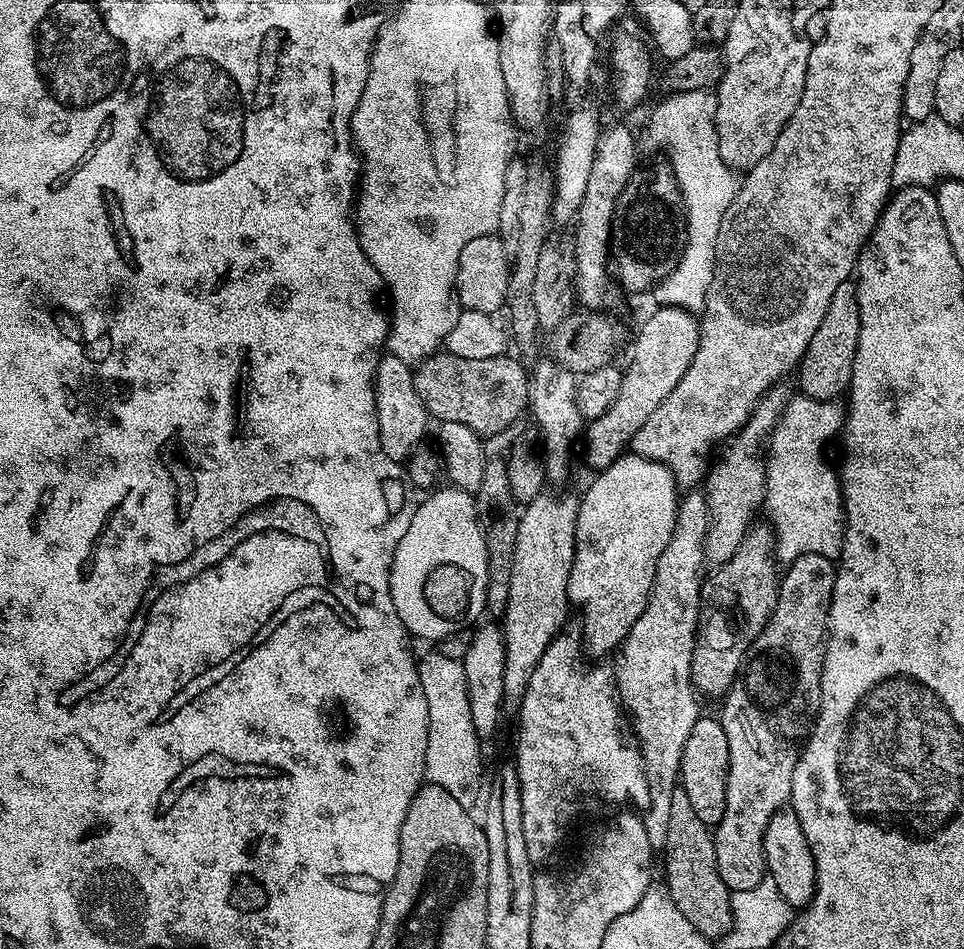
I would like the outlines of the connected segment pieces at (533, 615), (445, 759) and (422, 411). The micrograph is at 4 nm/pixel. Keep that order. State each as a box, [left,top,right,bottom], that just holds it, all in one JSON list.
[[502,494,577,709],[418,650,484,809],[376,354,430,462]]

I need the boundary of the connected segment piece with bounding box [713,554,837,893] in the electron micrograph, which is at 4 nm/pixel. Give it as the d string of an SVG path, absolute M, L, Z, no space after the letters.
M802 554L798 559L791 561L787 565L788 573L783 573L780 581L780 597L776 599L776 605L772 611L772 619L754 638L750 650L744 655L744 663L740 666L740 672L736 675L736 680L732 684L726 695L723 697L724 709L718 712L720 725L726 730L726 742L730 745L730 766L728 767L728 777L726 778L726 814L714 826L714 854L717 858L718 874L721 875L722 882L726 884L731 893L750 890L753 886L758 886L758 882L766 879L766 869L764 867L764 835L766 826L770 818L779 808L785 807L792 799L792 783L794 782L794 768L800 761L800 751L804 748L808 739L808 733L812 730L812 725L816 722L816 716L820 713L820 695L822 694L822 662L824 661L824 645L828 643L828 615L830 614L830 602L832 601L832 591L836 581L837 565L830 558L822 554Z

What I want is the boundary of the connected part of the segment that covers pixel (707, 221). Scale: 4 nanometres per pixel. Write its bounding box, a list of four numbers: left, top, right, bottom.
[648,88,738,314]

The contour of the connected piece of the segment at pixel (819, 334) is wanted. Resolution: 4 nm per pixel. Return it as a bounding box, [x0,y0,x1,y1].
[798,279,860,400]

